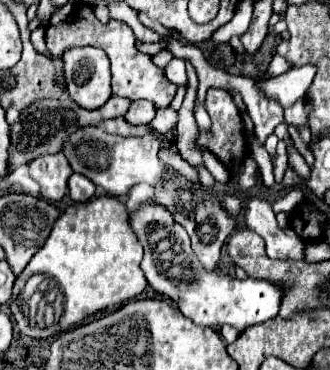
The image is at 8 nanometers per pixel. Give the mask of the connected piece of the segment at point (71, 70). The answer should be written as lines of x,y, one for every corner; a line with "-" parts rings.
74,47
62,53
70,97
84,109
98,109
110,99
110,63
98,47

